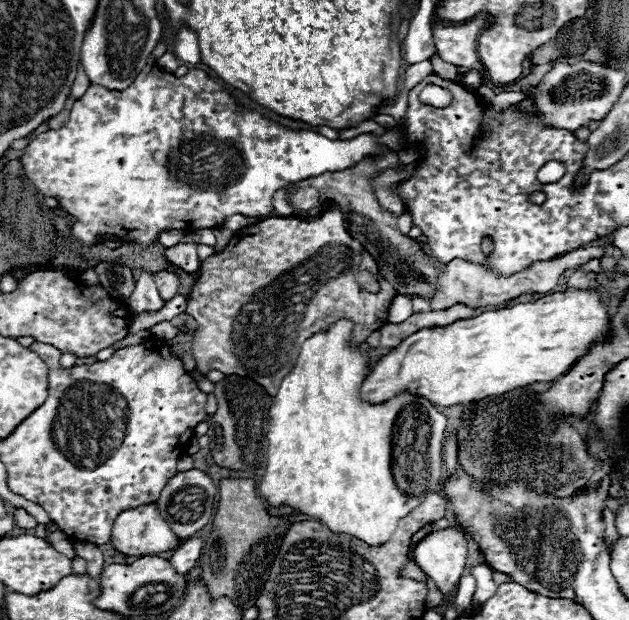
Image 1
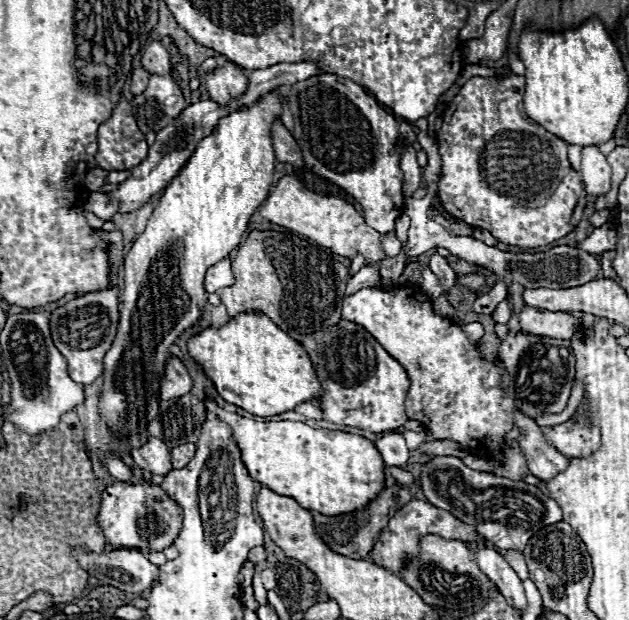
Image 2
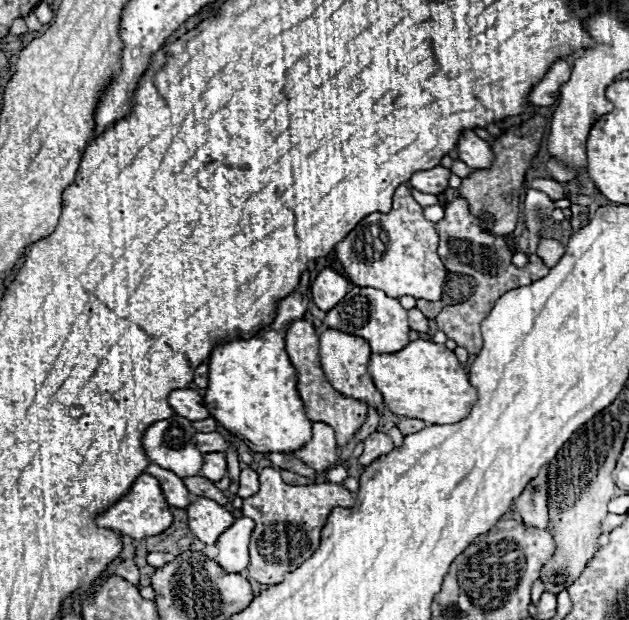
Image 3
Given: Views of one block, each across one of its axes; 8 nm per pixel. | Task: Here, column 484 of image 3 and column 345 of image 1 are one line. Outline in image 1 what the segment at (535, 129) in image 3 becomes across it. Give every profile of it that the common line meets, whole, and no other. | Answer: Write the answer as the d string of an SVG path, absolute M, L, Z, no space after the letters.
M388 150L378 156L366 156L356 166L350 166L340 172L324 172L320 176L306 178L300 184L314 186L322 192L322 196L330 202L336 202L340 212L344 214L344 226L352 238L356 238L376 260L382 276L396 288L396 294L402 296L430 296L434 288L438 286L436 276L436 262L432 256L428 256L416 240L410 240L408 236L402 236L396 228L396 216L390 212L384 212L374 198L374 192L370 188L370 178L376 176L384 168L396 168L398 152Z

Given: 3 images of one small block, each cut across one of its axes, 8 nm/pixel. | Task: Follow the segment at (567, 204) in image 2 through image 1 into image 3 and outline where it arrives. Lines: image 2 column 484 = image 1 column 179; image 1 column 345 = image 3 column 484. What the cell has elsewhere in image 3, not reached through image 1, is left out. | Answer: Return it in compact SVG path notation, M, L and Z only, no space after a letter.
M464 130L458 140L458 154L460 160L466 162L472 170L476 168L488 168L494 160L490 142L478 138L472 130Z

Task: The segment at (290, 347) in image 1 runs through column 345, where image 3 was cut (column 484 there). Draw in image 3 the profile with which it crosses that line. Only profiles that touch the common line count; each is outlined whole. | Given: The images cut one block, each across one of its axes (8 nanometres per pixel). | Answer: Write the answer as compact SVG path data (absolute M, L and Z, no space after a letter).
M456 198L444 208L444 218L436 224L436 232L440 236L438 244L438 254L444 262L444 266L452 272L462 272L470 274L476 280L474 294L454 306L446 306L438 316L436 324L450 340L454 340L458 346L464 346L468 354L478 354L482 348L482 336L480 336L480 324L492 310L492 304L508 290L520 288L524 284L532 284L532 280L540 280L540 276L548 274L548 266L542 262L540 256L530 254L528 264L524 268L516 268L512 264L512 252L508 250L504 238L494 236L486 228L480 226L478 218L470 214L468 202L464 198Z

